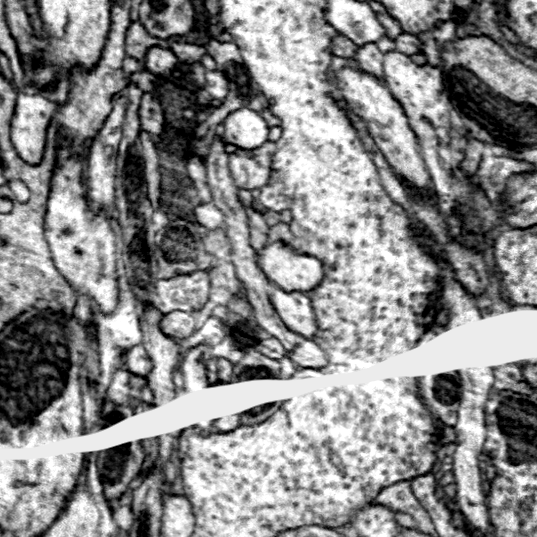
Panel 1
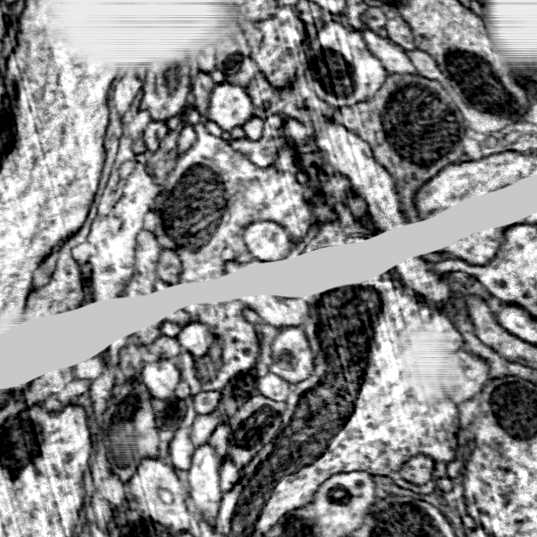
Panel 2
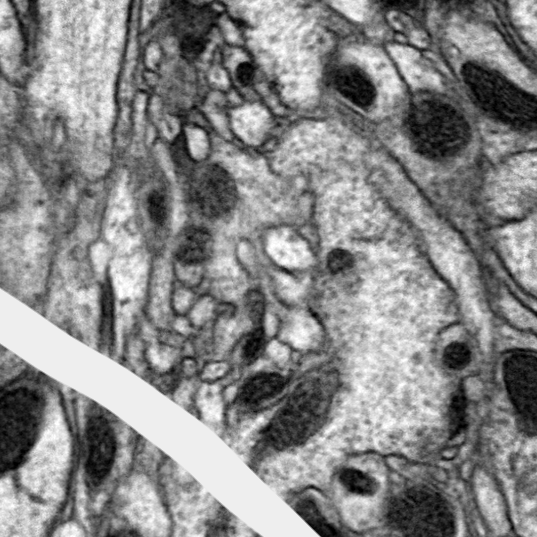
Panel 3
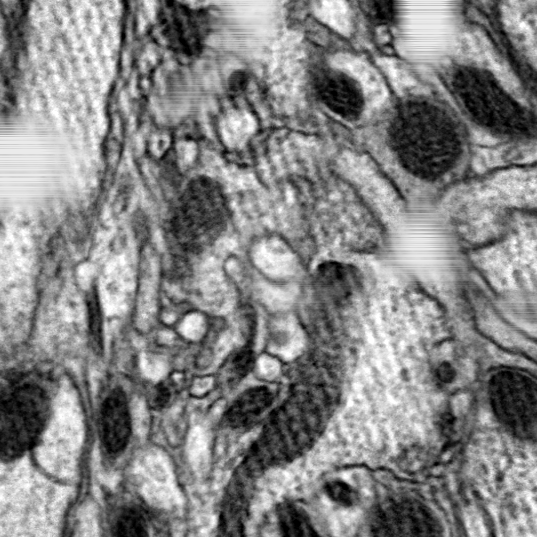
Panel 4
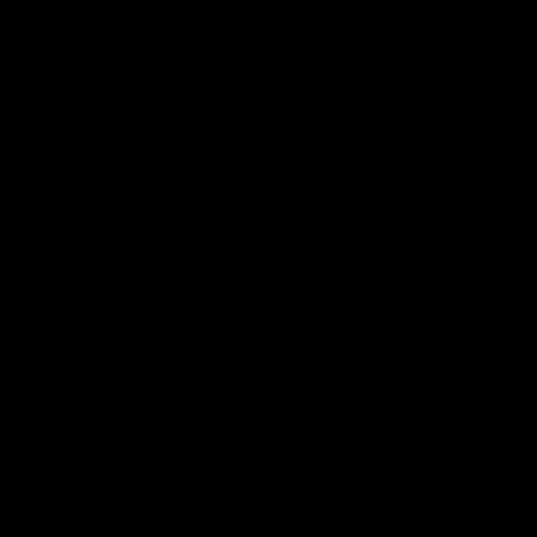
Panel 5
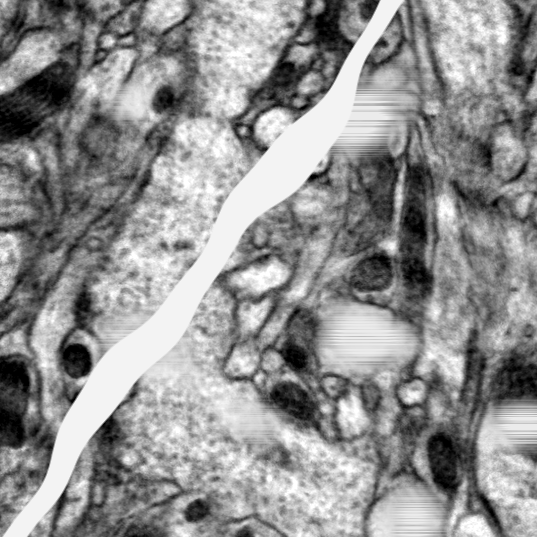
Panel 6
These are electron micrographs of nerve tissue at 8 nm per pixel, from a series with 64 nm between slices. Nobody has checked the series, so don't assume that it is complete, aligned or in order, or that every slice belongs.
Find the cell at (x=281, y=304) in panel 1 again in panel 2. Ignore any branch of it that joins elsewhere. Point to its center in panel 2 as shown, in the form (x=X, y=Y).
(x=277, y=311)

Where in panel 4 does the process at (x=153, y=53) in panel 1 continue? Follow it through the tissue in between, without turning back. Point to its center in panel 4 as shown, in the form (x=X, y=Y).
(x=151, y=54)

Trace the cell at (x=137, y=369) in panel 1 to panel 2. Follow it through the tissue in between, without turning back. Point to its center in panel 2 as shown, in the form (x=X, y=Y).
(x=162, y=379)

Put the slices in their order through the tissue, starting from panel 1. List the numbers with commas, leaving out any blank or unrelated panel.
1, 6, 3, 4, 2

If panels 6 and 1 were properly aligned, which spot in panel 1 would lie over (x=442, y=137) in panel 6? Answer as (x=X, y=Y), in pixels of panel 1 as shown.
(x=102, y=115)

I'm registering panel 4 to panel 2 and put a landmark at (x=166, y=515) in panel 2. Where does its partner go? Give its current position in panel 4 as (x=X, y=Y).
(x=158, y=492)

